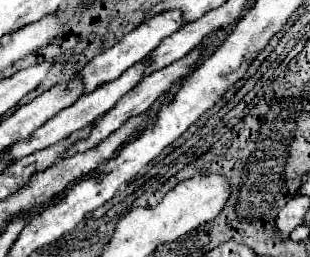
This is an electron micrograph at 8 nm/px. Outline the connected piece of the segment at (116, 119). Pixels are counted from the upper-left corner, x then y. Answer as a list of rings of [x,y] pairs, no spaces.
[[[195,48],[193,52],[189,52],[187,56],[183,56],[181,60],[177,60],[177,62],[173,62],[173,64],[169,64],[169,66],[165,66],[163,70],[157,70],[157,72],[153,72],[153,74],[149,74],[147,78],[143,78],[141,82],[139,82],[139,86],[137,88],[133,88],[133,90],[129,90],[129,94],[125,94],[115,106],[113,106],[113,110],[109,110],[107,114],[103,114],[103,118],[101,120],[97,120],[95,124],[93,124],[93,134],[89,134],[89,138],[83,138],[81,142],[75,142],[73,146],[69,146],[69,150],[65,150],[65,154],[63,154],[63,158],[71,158],[75,152],[85,152],[85,150],[91,150],[93,146],[97,146],[101,140],[105,140],[109,134],[113,134],[115,130],[119,130],[119,126],[121,124],[125,124],[129,118],[133,118],[133,116],[139,116],[139,114],[143,114],[143,112],[147,112],[147,108],[163,94],[163,92],[167,92],[169,90],[169,86],[173,84],[173,82],[177,82],[177,80],[183,80],[191,70],[193,70],[193,66],[199,62],[199,58],[201,58],[201,52],[203,52],[203,48]]]

